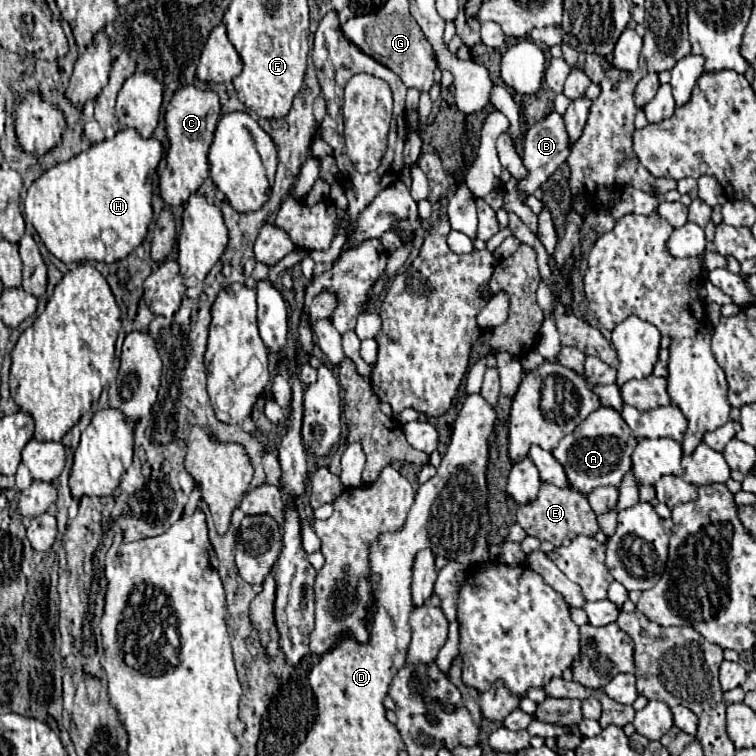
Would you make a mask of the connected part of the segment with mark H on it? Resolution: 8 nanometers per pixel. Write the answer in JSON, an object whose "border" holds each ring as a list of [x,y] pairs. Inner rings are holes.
{"border":[[[123,129],[113,139],[105,139],[93,145],[89,151],[77,155],[77,159],[59,163],[45,171],[27,191],[25,217],[39,233],[45,247],[63,263],[75,261],[103,261],[115,263],[125,259],[135,247],[139,247],[147,235],[153,219],[153,175],[163,159],[163,145],[155,137],[141,137],[135,129]]]}

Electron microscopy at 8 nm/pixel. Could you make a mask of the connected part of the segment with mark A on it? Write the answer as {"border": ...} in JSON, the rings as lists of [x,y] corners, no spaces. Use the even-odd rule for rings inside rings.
{"border":[[[601,405],[587,419],[583,419],[571,435],[565,435],[561,443],[553,449],[555,459],[565,467],[569,483],[581,493],[589,493],[593,487],[615,485],[619,487],[625,471],[631,467],[631,455],[637,441],[631,435],[629,427],[621,419],[621,413]]]}

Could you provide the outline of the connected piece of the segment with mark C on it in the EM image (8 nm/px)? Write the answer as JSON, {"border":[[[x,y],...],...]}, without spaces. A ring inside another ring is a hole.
{"border":[[[187,85],[173,95],[165,111],[167,137],[169,137],[167,165],[159,175],[159,189],[165,203],[183,205],[189,199],[189,195],[195,193],[201,187],[201,183],[209,177],[207,153],[213,143],[213,133],[219,119],[221,119],[221,105],[219,95],[215,91]]]}

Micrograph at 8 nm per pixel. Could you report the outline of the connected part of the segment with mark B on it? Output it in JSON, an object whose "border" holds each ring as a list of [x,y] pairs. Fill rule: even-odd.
{"border":[[[555,111],[549,113],[543,121],[535,123],[527,135],[525,135],[525,141],[523,141],[523,165],[527,167],[529,171],[529,177],[525,181],[519,181],[517,183],[517,193],[521,199],[525,199],[529,193],[533,193],[537,187],[541,187],[557,169],[559,165],[567,159],[571,147],[569,147],[569,141],[567,141],[567,135],[565,135],[565,125],[563,125],[563,117],[557,115]]]}

